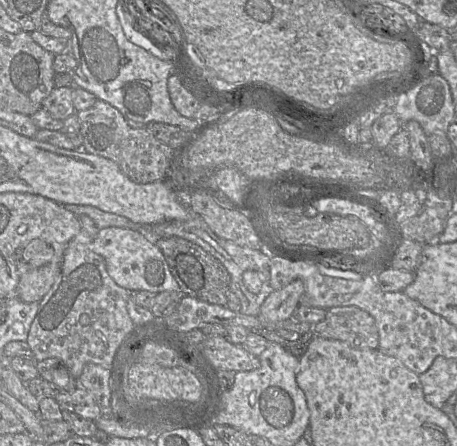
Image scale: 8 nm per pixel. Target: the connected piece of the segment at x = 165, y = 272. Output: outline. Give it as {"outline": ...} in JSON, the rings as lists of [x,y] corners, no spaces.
{"outline":[[[120,227],[101,228],[90,249],[104,258],[110,277],[128,291],[146,290],[156,294],[162,291],[180,292],[162,251],[150,237],[138,231]]]}

